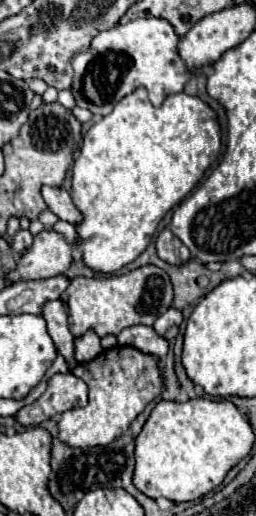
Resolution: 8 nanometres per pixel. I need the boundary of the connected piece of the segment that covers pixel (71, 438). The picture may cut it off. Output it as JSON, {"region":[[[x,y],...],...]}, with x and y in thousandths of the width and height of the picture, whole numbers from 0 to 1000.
{"region":[[[445,671],[406,678],[352,702],[305,705],[289,725],[344,744],[352,775],[344,787],[305,795],[266,795],[234,806],[227,849],[281,868],[414,864],[453,853],[508,818],[633,760],[633,729],[617,717],[617,698],[602,690],[555,686],[508,671]]]}

